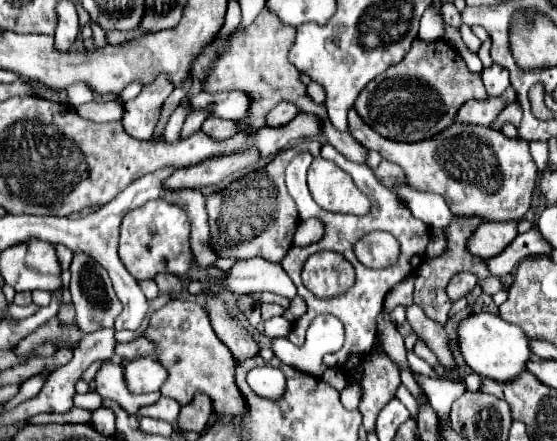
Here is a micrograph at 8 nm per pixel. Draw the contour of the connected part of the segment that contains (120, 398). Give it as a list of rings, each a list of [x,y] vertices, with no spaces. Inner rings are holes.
[[[104,362],[94,380],[96,380],[96,390],[98,394],[102,394],[102,398],[114,400],[122,410],[126,410],[132,416],[138,416],[138,410],[142,406],[150,406],[160,398],[160,392],[142,394],[142,396],[132,394],[124,382],[124,366],[116,366],[112,362]]]

